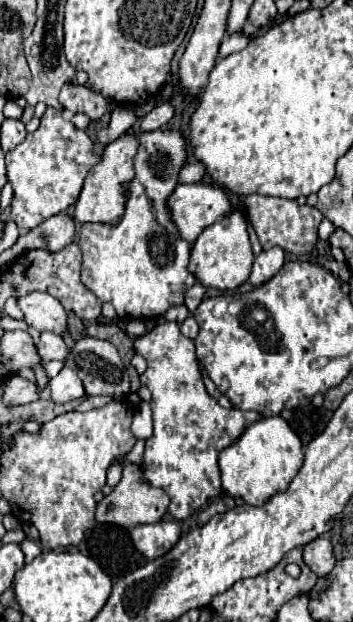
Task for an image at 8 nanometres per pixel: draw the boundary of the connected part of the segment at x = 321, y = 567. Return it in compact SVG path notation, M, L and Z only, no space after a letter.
M316 538L310 544L306 544L302 556L306 566L320 578L326 578L336 564L336 552L328 538Z

